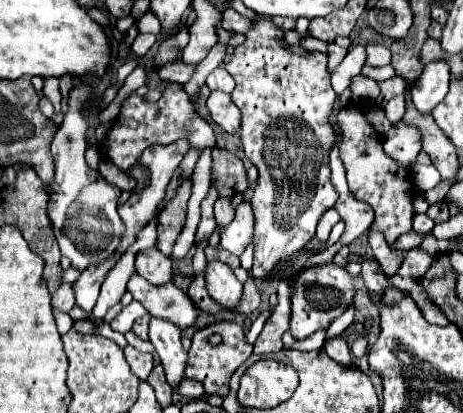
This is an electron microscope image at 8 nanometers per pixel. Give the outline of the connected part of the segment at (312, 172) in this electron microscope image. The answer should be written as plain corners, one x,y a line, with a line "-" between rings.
265,16
263,20
255,20
253,30
245,34
247,40
237,46
233,58
225,62
225,70
237,82
235,90
231,92
233,102
243,112
241,142
247,158
259,170
259,180
251,198
255,212
255,262
251,272
255,278
263,278
279,260
301,250
315,236
319,216
337,200
337,192
329,180
329,150
335,144
331,112
337,94
329,82
325,54
313,52
311,58
301,58
297,54
285,52
285,46
281,44
281,28
293,26
295,20
287,18

